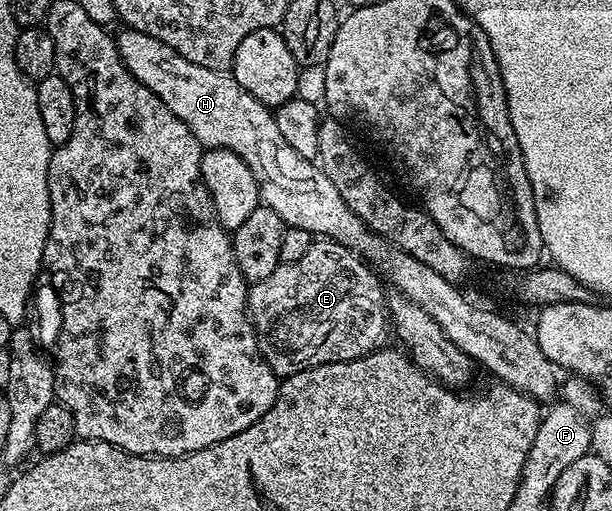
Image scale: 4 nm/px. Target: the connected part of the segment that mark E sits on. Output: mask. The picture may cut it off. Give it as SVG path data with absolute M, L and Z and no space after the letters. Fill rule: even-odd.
M314 240L311 248L307 248L307 253L301 259L294 262L282 262L280 266L275 268L275 272L271 272L271 276L267 276L267 280L259 280L249 286L249 321L253 323L253 330L257 333L257 345L261 348L262 358L273 369L274 374L288 376L312 366L322 366L332 362L350 362L373 353L384 343L381 341L385 338L385 330L387 334L391 326L387 294L386 291L381 291L380 285L382 286L382 283L379 281L378 275L358 255L343 244L328 240Z

